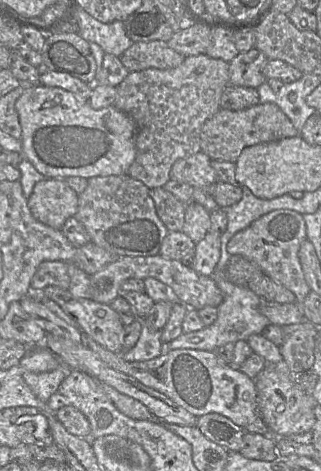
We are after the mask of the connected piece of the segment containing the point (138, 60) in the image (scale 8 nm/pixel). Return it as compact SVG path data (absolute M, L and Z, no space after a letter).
M154 40L134 42L119 58L129 72L134 72L147 68L175 68L186 57L170 48L167 42Z

